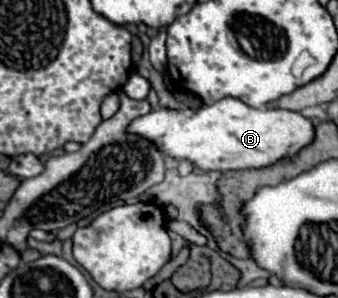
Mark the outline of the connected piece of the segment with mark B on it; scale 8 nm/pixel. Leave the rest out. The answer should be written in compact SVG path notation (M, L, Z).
M226 97L198 111L192 111L192 109L150 111L148 115L134 119L128 131L138 133L146 137L148 141L156 143L164 155L192 161L202 171L232 171L232 169L236 171L236 169L246 169L246 167L270 167L270 163L278 163L278 159L286 159L286 155L298 155L298 151L302 151L302 147L308 147L310 139L314 139L314 121L296 111L254 109L234 97Z

